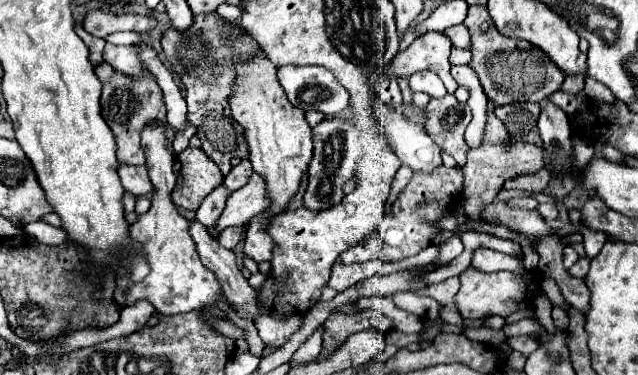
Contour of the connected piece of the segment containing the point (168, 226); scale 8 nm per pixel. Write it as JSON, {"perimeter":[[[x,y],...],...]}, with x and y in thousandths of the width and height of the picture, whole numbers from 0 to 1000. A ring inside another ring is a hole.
{"perimeter":[[[245,331],[229,336],[229,347],[223,352],[223,384],[226,384],[226,405],[229,405],[229,448],[235,464],[235,480],[241,491],[241,523],[238,523],[238,549],[229,571],[216,576],[216,587],[204,603],[204,624],[210,640],[223,645],[223,667],[235,699],[235,731],[216,752],[207,757],[201,752],[201,741],[188,736],[185,741],[185,763],[179,779],[179,800],[185,811],[185,821],[204,816],[207,805],[219,800],[219,795],[232,795],[245,832],[251,837],[285,837],[285,832],[298,832],[298,827],[310,827],[323,811],[335,811],[342,821],[348,821],[362,856],[376,869],[384,883],[384,907],[390,920],[390,939],[403,952],[409,952],[414,917],[404,893],[404,885],[393,856],[382,856],[370,832],[361,832],[351,811],[342,805],[342,784],[348,779],[339,736],[332,720],[326,720],[317,699],[313,683],[307,672],[307,651],[298,629],[298,587],[292,587],[279,555],[270,539],[270,507],[276,496],[276,469],[270,459],[270,437],[273,437],[273,416],[266,411],[266,400],[260,395],[263,373],[257,363],[257,347]]]}

